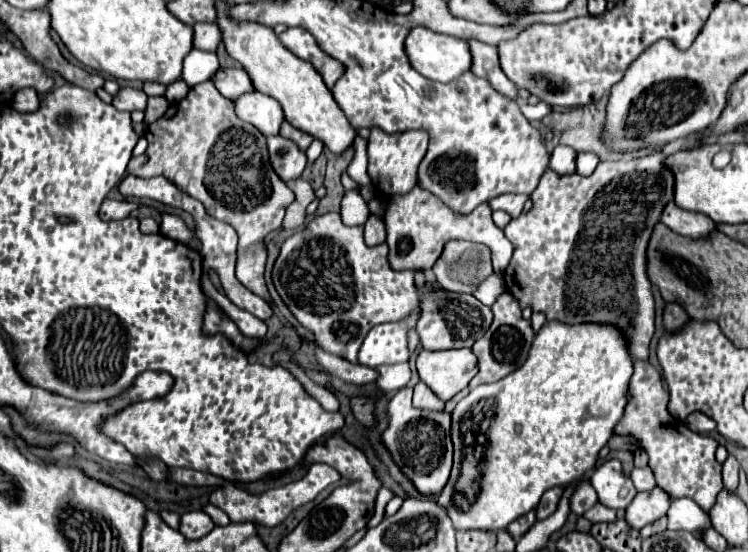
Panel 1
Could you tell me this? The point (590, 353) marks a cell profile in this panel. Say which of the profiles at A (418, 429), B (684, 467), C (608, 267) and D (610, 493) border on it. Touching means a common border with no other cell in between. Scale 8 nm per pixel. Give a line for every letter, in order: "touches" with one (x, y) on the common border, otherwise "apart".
A: touches (452, 456)
B: touches (629, 397)
C: touches (602, 323)
D: touches (593, 469)

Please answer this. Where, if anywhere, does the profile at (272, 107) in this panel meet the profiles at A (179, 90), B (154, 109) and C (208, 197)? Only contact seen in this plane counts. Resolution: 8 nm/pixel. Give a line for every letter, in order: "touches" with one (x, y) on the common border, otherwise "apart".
A: apart
B: apart
C: touches (247, 121)

